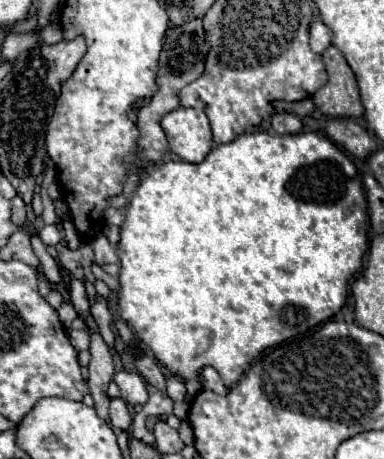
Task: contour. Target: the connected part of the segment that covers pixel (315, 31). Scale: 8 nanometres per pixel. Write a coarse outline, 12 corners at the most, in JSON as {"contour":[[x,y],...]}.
{"contour":[[324,22],[310,24],[310,48],[322,54],[332,42],[332,30]]}

